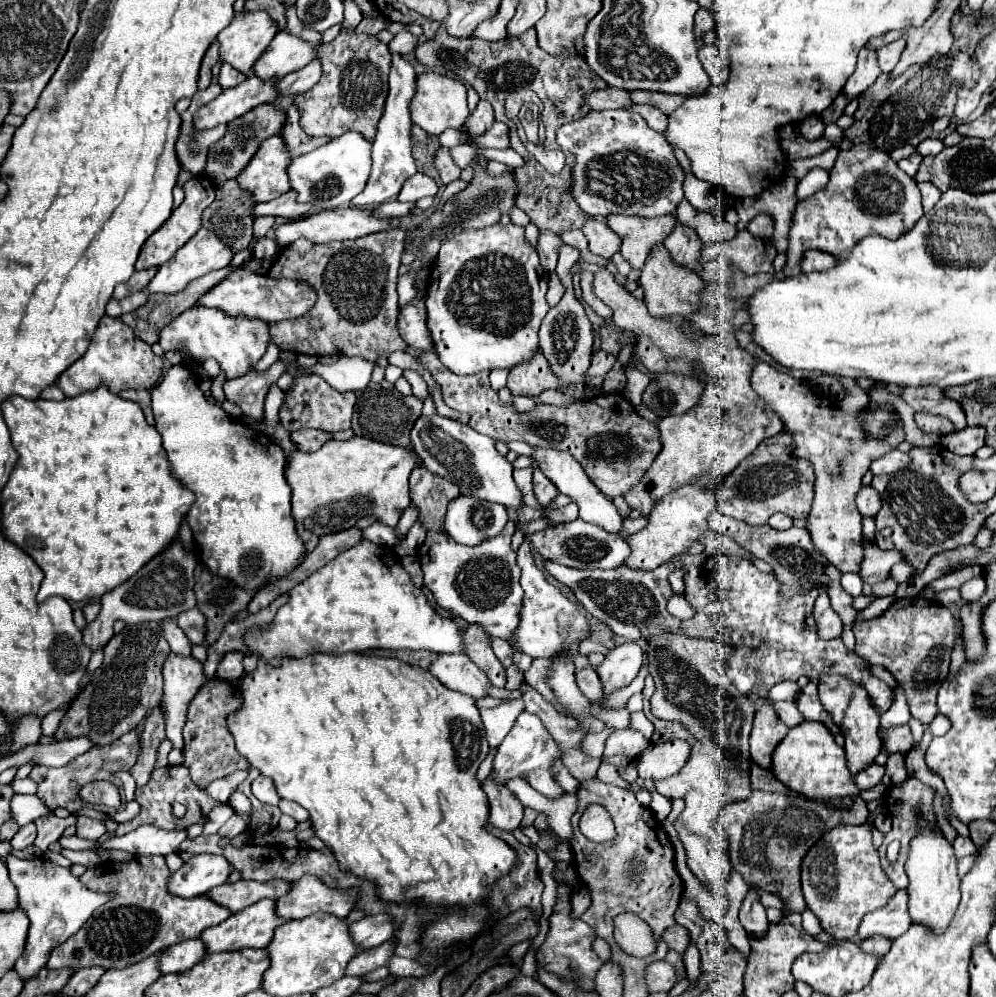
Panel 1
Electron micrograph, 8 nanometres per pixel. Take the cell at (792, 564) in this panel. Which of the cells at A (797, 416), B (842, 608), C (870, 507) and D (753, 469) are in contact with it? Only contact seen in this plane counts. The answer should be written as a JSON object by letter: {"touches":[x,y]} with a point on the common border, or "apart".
{"A":{"touches":[816,545]},"B":{"touches":[824,570]},"C":"apart","D":{"touches":[741,519]}}

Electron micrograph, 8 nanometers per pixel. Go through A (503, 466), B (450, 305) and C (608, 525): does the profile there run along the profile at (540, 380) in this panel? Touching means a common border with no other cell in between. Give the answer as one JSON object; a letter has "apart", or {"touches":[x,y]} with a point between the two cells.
{"A":"apart","B":{"touches":[526,362]},"C":"apart"}

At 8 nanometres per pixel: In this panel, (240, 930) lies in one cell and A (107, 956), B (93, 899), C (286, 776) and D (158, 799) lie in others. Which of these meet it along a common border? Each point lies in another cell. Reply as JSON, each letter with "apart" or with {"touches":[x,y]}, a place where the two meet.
{"A":{"touches":[214,926]},"B":"apart","C":"apart","D":"apart"}

